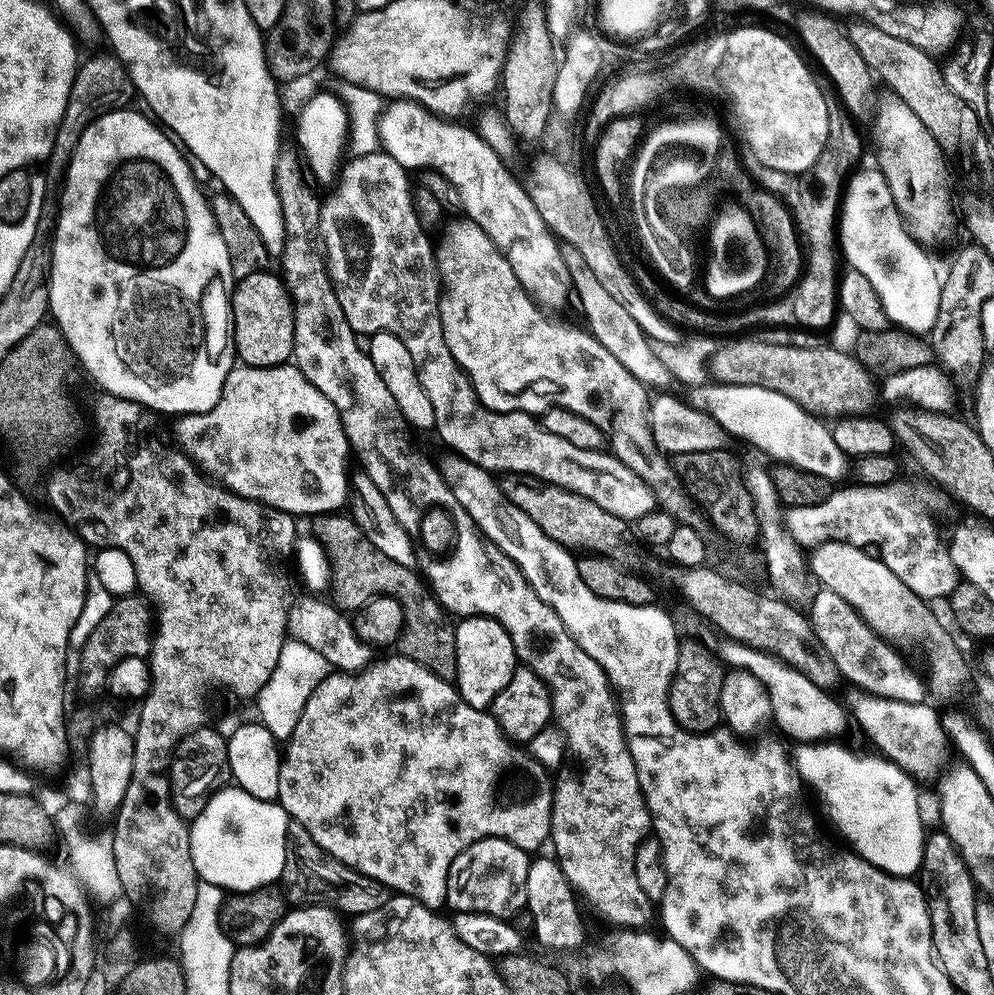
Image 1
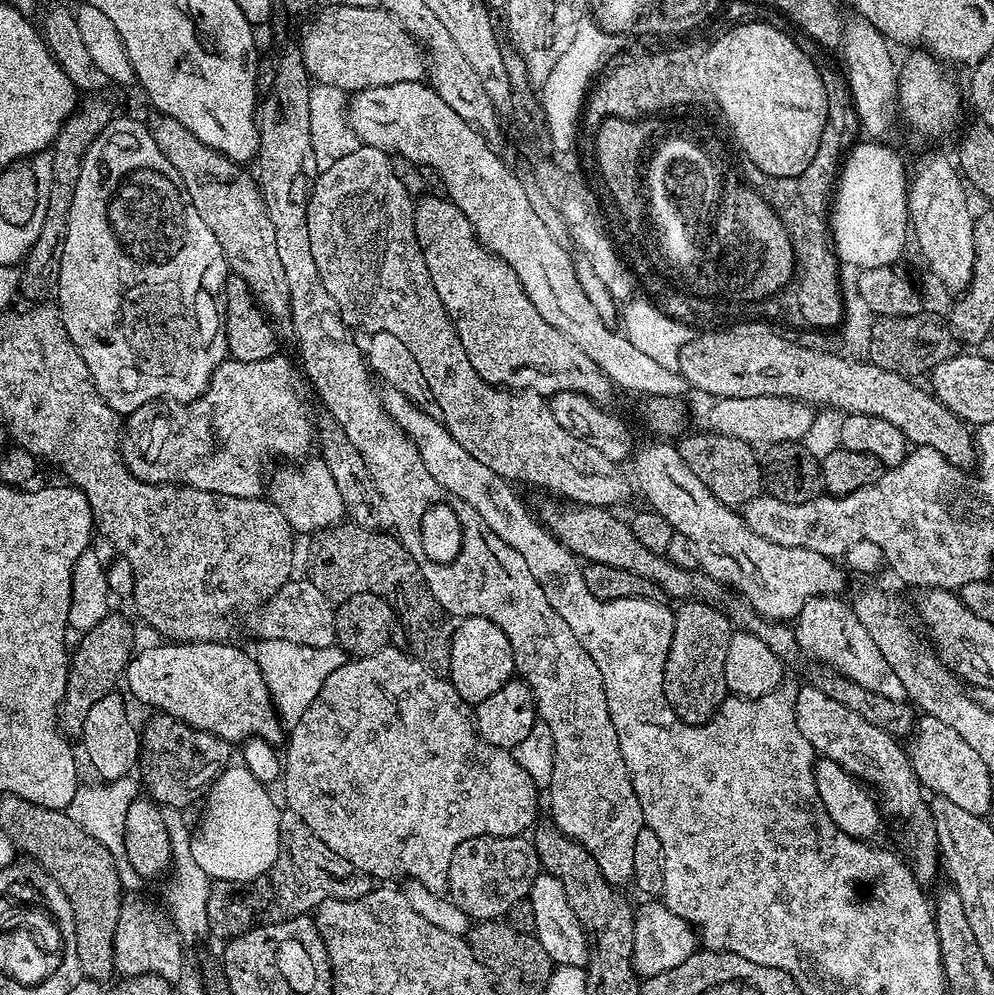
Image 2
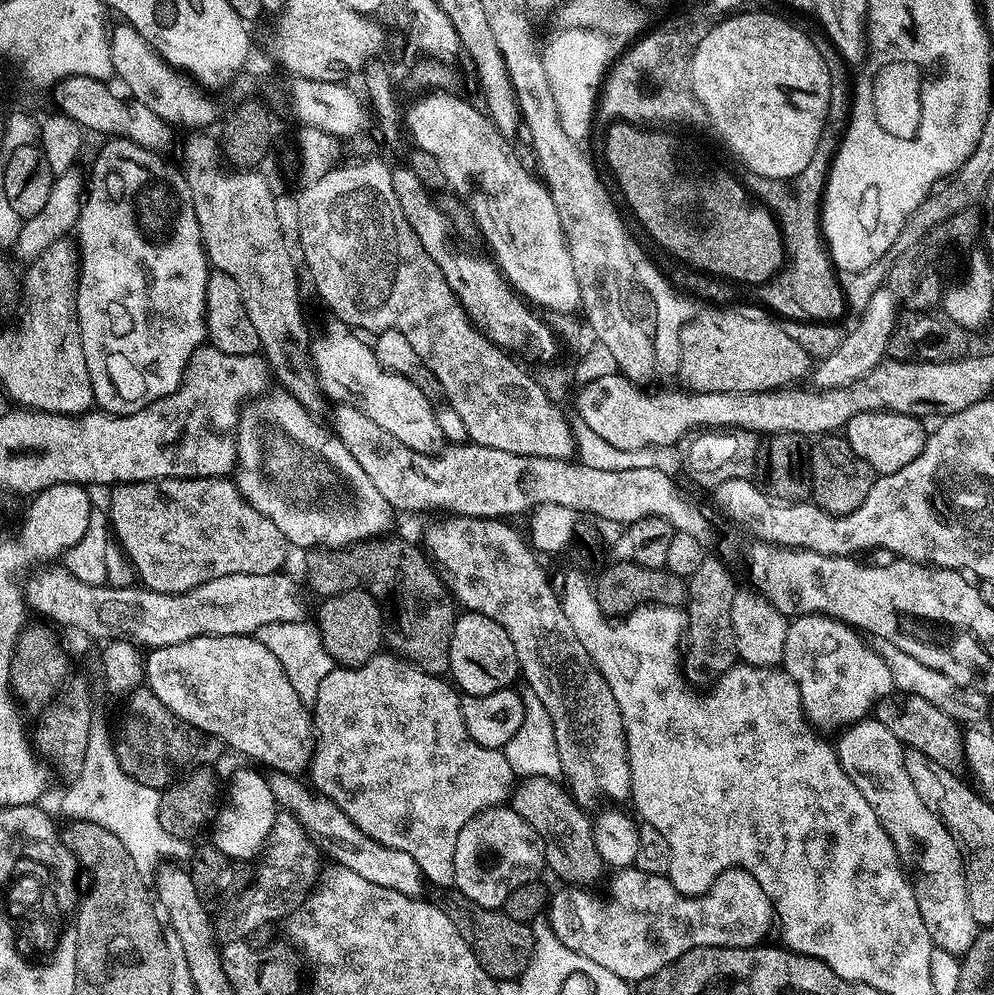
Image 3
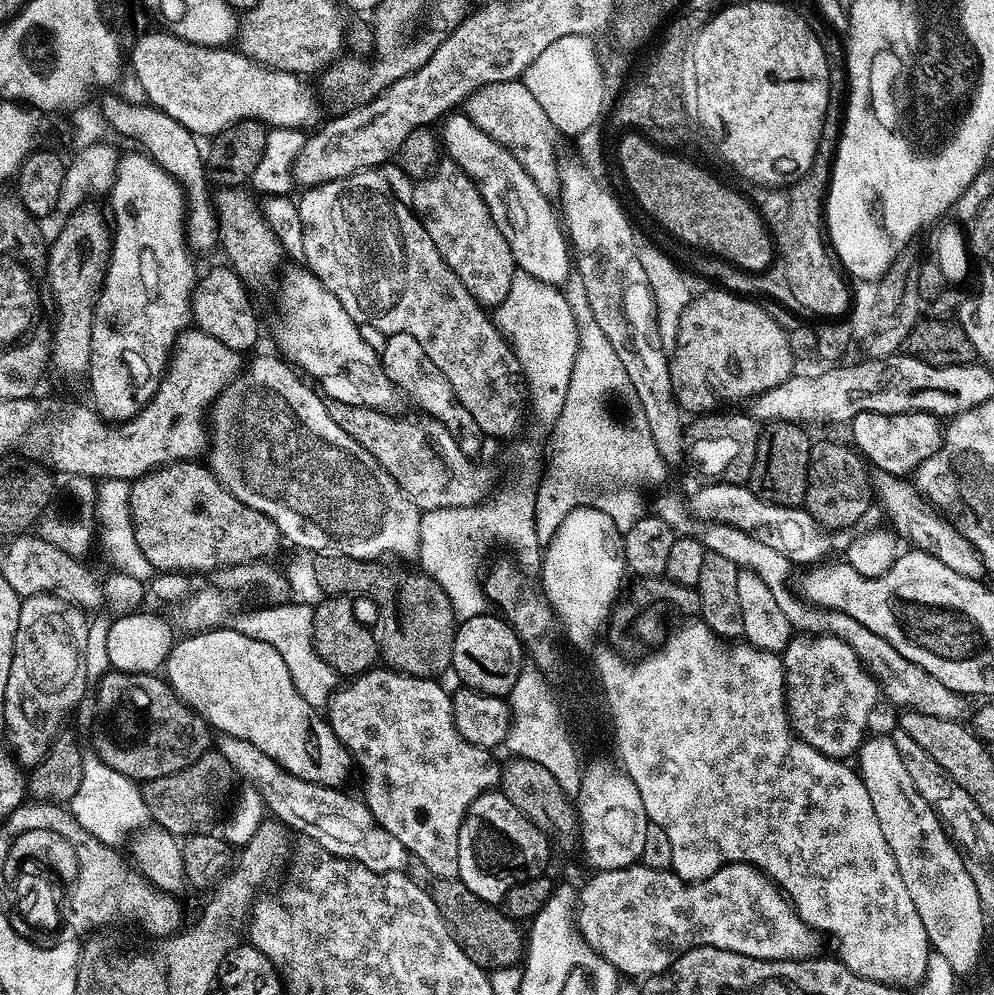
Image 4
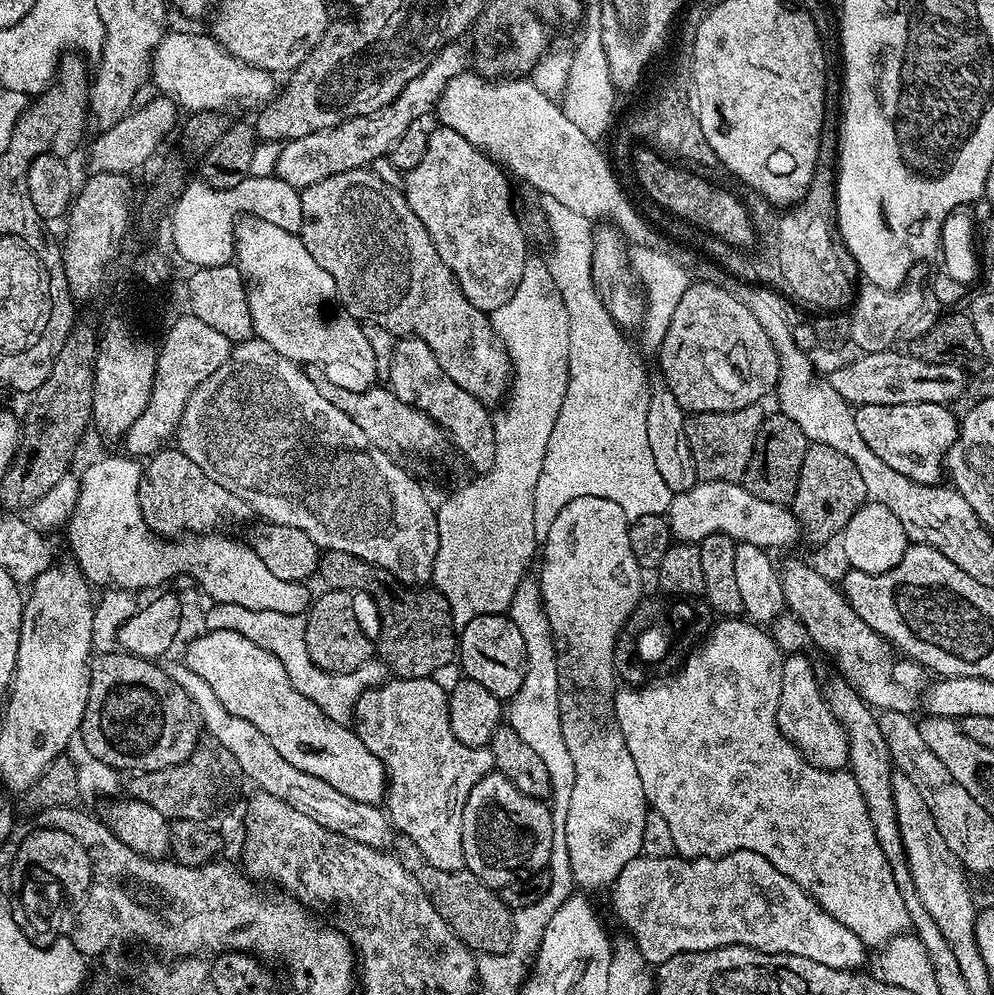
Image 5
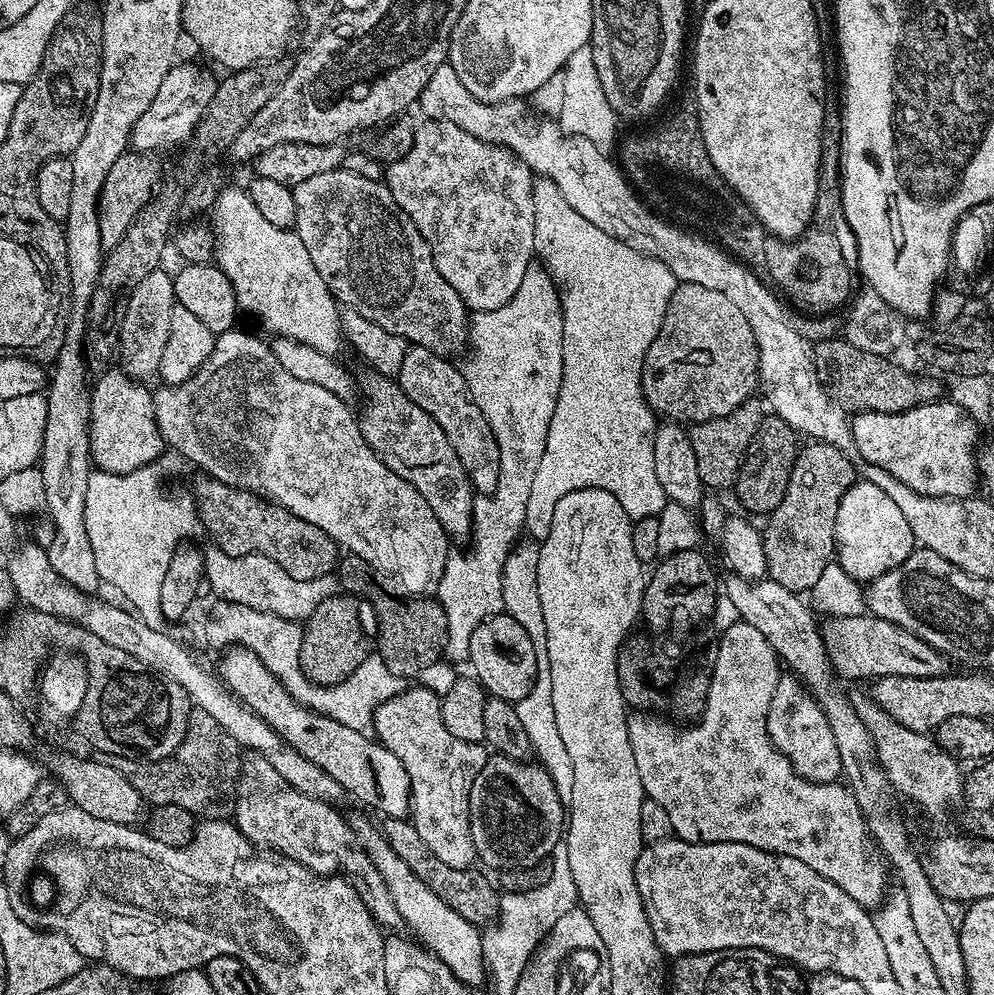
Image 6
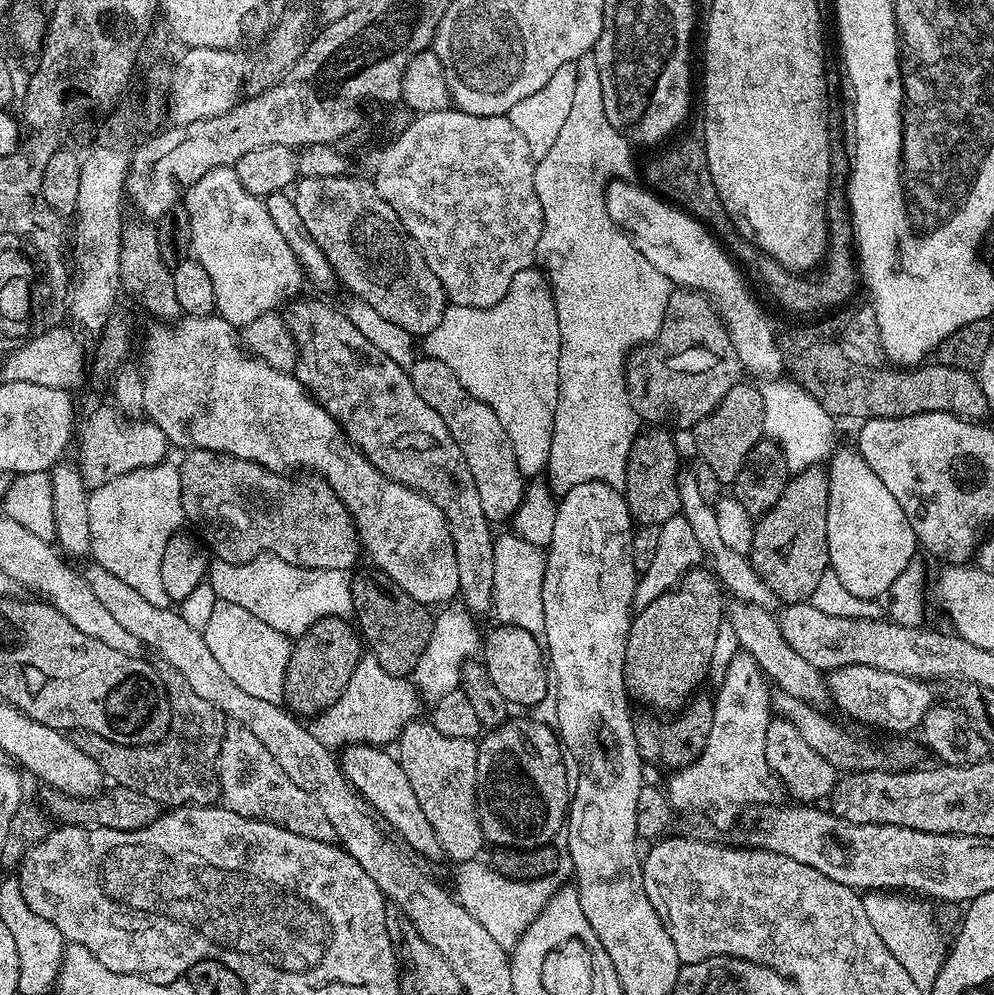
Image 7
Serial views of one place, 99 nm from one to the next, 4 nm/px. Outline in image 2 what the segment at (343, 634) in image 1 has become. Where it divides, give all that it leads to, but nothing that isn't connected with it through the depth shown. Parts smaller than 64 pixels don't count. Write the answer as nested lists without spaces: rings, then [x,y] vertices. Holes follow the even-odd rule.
[[[293,578],[269,598],[255,613],[256,632],[260,640],[298,642],[302,646],[331,648],[336,641],[336,608],[332,601],[307,578]]]

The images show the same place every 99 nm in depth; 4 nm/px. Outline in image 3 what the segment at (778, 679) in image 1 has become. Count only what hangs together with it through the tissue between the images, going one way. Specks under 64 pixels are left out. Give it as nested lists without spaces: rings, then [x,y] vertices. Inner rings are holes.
[[[867,716],[845,727],[842,736],[835,743],[836,754],[840,765],[846,770],[847,776],[862,796],[878,820],[883,823],[883,828],[890,834],[894,842],[895,850],[900,856],[900,863],[910,873],[912,889],[918,902],[918,910],[922,914],[922,922],[926,924],[926,930],[930,934],[935,947],[948,950],[955,954],[963,954],[968,951],[974,942],[978,925],[974,922],[974,914],[970,914],[970,898],[968,887],[964,877],[964,858],[960,845],[950,834],[945,824],[936,812],[930,810],[917,793],[905,764],[905,747],[901,740],[896,738],[890,730],[878,722],[875,717]]]

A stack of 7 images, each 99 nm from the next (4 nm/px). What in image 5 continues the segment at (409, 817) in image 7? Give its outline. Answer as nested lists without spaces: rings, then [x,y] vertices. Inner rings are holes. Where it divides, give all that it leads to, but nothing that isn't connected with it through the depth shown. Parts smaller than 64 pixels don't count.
[[[205,631],[203,635],[189,646],[187,666],[218,694],[218,702],[222,702],[230,714],[246,718],[250,726],[256,726],[290,766],[298,766],[298,770],[322,778],[322,782],[334,786],[334,790],[346,794],[346,798],[374,805],[385,799],[384,763],[366,750],[351,727],[334,722],[317,704],[310,702],[310,698],[298,694],[278,658],[237,632]]]

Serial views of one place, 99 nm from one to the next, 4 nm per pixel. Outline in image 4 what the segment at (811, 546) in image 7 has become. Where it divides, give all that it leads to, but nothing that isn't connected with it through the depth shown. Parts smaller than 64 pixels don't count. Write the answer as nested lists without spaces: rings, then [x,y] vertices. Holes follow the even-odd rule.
[[[817,439],[810,454],[803,507],[828,530],[848,528],[851,524],[858,523],[867,514],[868,507],[872,504],[872,496],[874,500],[874,484],[872,488],[871,482],[868,481],[869,465],[855,447],[845,444],[839,444],[836,440]]]

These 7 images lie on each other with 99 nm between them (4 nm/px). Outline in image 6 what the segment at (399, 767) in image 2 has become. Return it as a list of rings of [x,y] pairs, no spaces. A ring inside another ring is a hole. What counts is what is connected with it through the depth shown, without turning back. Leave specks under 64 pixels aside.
[[[423,686],[415,687],[405,687],[394,698],[379,704],[372,715],[371,731],[406,770],[408,811],[418,838],[426,842],[438,862],[455,868],[472,868],[476,851],[470,838],[468,817],[470,786],[474,786],[474,778],[478,778],[482,766],[486,766],[490,752],[483,743],[454,738],[454,734],[446,730],[446,722],[442,722],[441,697]]]

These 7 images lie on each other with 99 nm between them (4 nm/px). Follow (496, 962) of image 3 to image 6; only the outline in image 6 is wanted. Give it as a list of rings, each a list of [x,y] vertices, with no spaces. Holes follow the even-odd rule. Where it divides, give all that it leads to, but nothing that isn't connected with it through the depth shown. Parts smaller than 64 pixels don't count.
[[[390,816],[383,823],[384,840],[392,847],[394,854],[398,854],[398,858],[402,858],[402,862],[406,862],[406,866],[413,874],[442,902],[446,902],[446,906],[450,906],[450,910],[460,914],[466,922],[477,926],[488,926],[495,921],[499,904],[498,892],[494,884],[494,889],[492,889],[492,884],[483,876],[483,874],[485,875],[483,871],[480,873],[472,868],[455,868],[446,866],[446,862],[438,862],[438,858],[434,858],[434,854],[428,849],[426,842],[422,842],[422,838],[418,838],[418,832],[412,825],[411,819]]]

